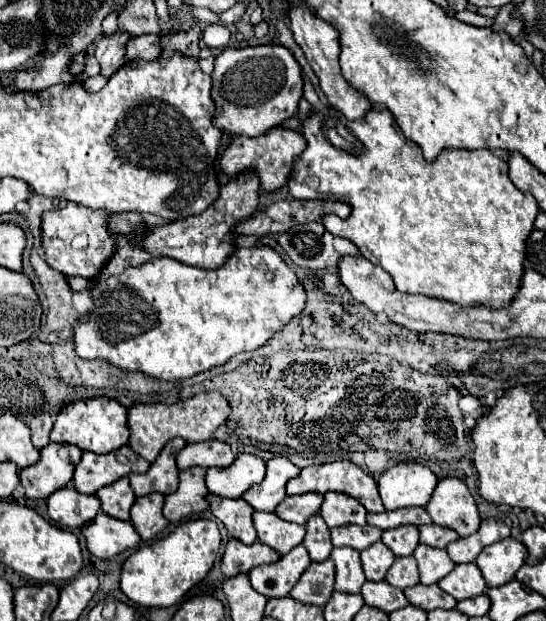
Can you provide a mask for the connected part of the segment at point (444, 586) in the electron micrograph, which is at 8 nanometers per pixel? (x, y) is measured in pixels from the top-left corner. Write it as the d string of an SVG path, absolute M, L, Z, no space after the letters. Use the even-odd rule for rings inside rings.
M475 562L455 566L455 570L449 576L445 576L445 580L439 580L437 586L459 602L485 592L485 580Z

